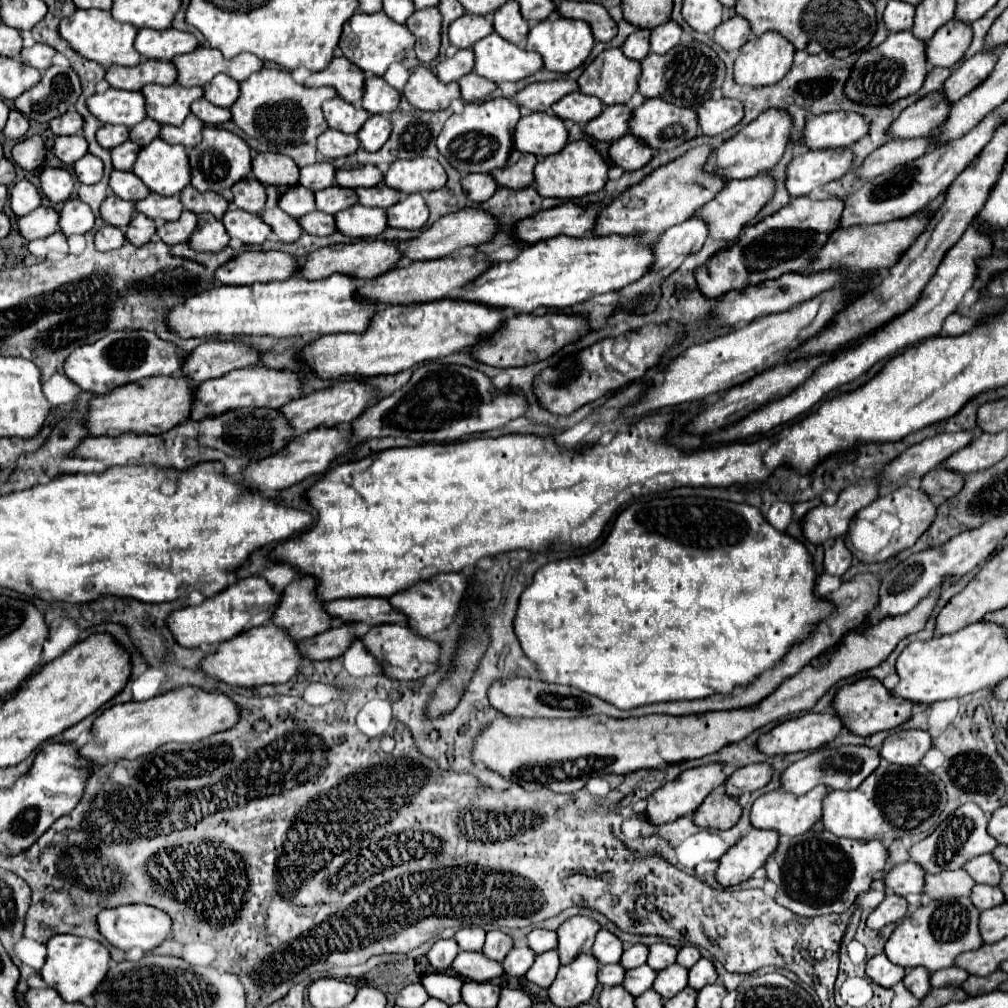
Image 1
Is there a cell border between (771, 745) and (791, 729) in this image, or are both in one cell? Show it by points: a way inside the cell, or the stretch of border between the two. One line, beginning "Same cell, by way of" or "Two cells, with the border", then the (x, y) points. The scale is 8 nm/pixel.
Same cell, by way of (777, 749)

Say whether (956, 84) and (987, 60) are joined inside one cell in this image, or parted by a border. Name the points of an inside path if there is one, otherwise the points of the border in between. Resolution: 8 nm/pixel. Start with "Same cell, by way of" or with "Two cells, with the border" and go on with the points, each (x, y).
Same cell, by way of (964, 71)

